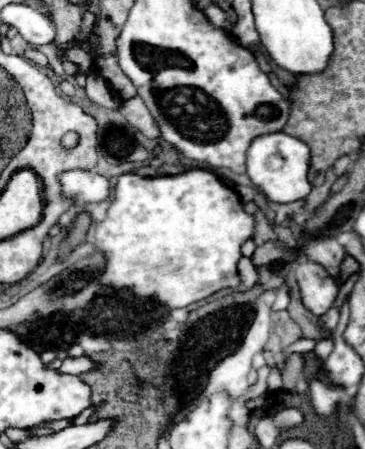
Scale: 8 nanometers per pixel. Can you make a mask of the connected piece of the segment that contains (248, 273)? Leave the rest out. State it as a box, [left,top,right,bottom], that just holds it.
[238,258,258,288]

